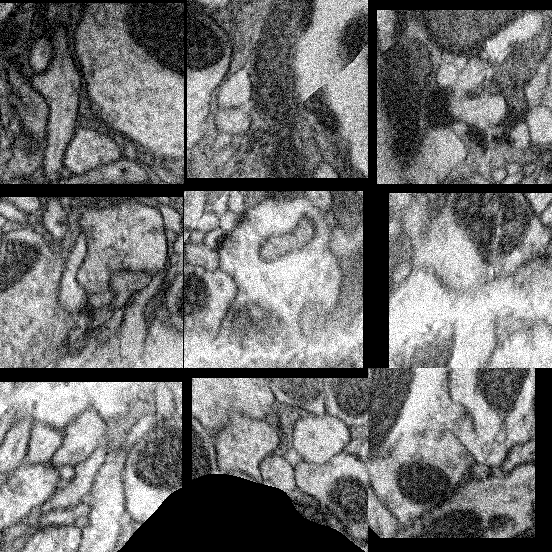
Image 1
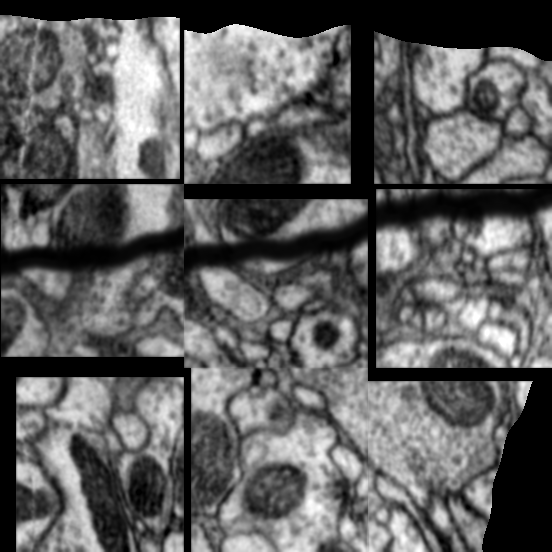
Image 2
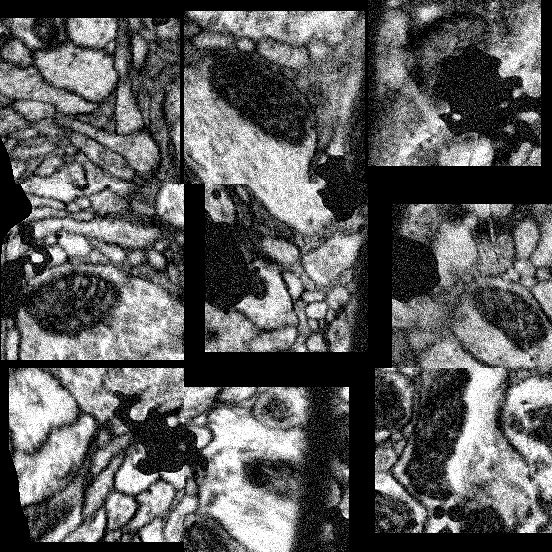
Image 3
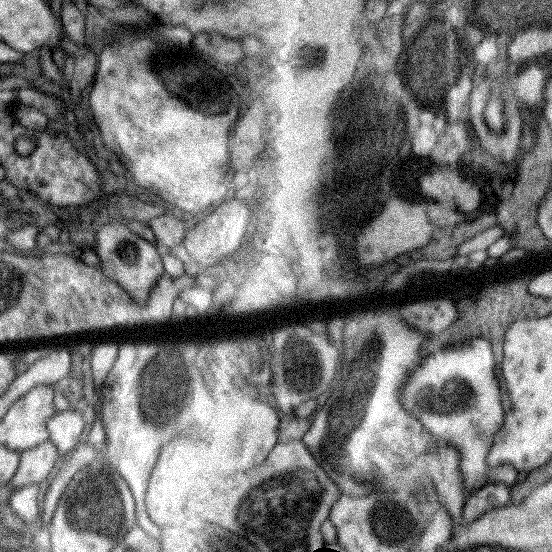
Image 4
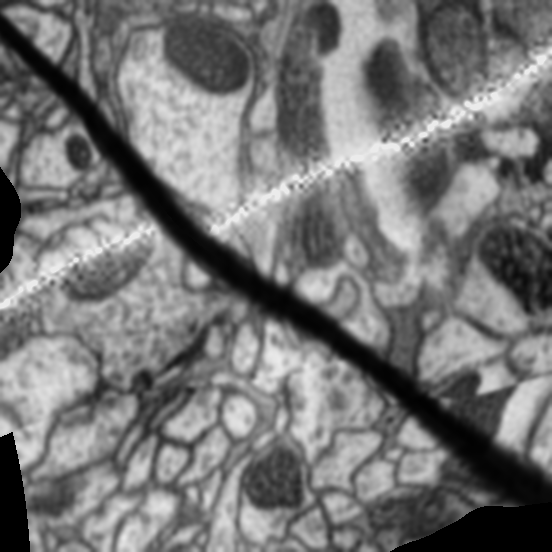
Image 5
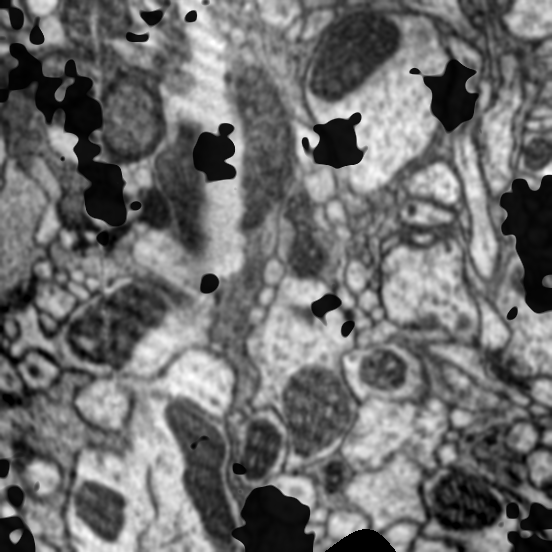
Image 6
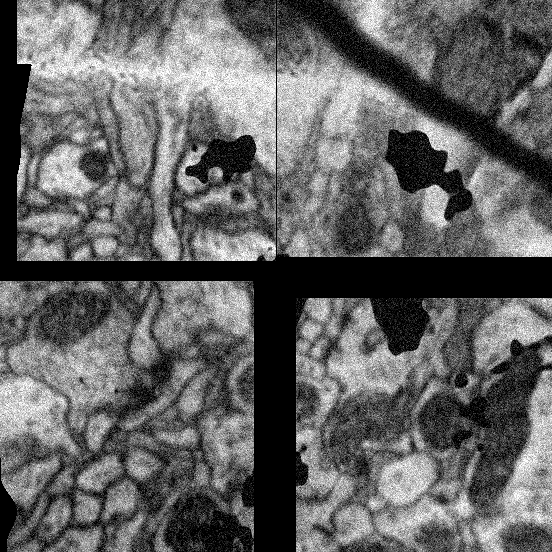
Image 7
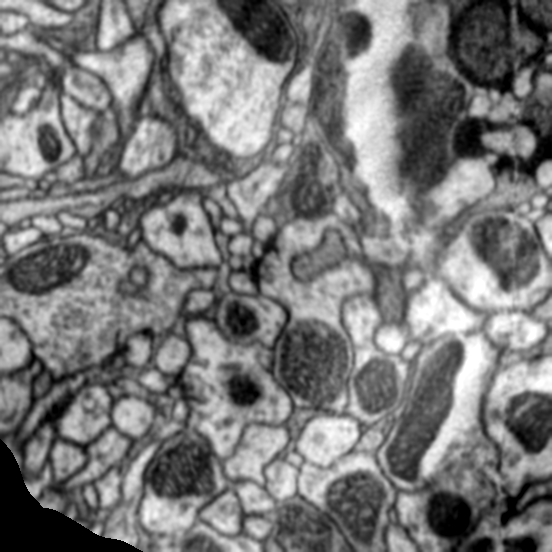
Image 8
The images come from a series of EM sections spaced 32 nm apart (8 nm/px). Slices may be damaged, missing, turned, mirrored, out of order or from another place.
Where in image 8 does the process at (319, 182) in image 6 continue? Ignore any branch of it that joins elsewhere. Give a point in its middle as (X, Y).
(293, 116)

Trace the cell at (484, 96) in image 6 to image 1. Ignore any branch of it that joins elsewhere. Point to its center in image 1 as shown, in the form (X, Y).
(42, 51)

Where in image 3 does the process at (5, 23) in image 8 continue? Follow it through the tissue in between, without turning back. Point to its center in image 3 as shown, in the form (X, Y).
(34, 111)

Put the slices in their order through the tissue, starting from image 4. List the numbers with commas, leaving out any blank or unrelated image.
4, 2, 3, 8, 5, 1, 7, 6

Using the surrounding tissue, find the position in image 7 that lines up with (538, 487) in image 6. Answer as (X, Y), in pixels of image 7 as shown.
(126, 515)

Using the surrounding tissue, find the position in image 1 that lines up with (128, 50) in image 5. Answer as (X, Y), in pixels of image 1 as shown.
(92, 19)

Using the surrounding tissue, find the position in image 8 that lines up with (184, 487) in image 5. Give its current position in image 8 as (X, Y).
(78, 484)

